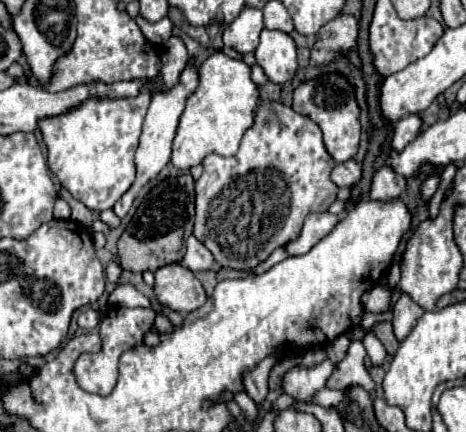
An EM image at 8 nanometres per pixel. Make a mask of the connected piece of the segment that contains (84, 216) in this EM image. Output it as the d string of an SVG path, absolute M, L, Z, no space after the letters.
M61 190L59 196L61 196L69 206L71 206L71 210L73 210L71 218L73 218L75 222L83 224L85 228L91 228L91 224L93 224L93 214L91 214L91 210L89 210L85 204L81 204L79 200L75 200L67 190Z

